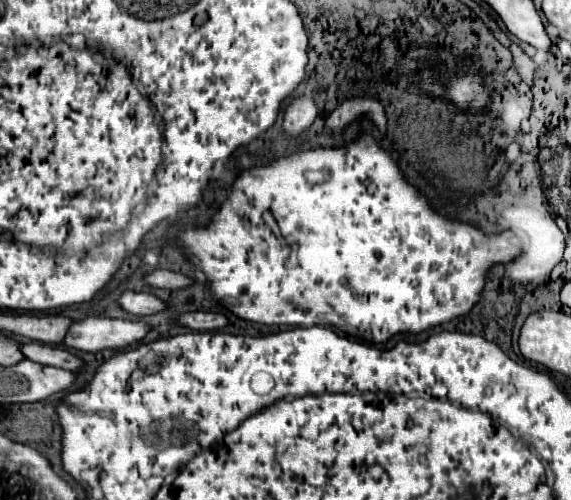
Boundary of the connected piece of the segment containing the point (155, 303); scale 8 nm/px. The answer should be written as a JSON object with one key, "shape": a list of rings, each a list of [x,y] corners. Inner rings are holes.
{"shape":[[[125,291],[119,299],[121,307],[133,315],[153,315],[167,309],[167,303],[151,293],[133,293]]]}

